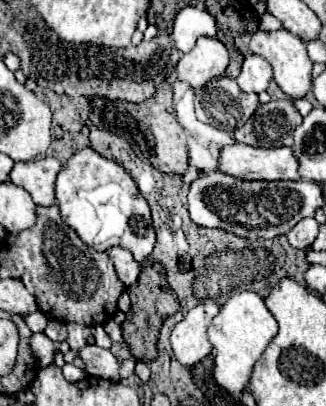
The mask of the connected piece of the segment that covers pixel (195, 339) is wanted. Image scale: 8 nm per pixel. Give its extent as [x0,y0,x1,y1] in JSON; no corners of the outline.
[170,300,220,366]

